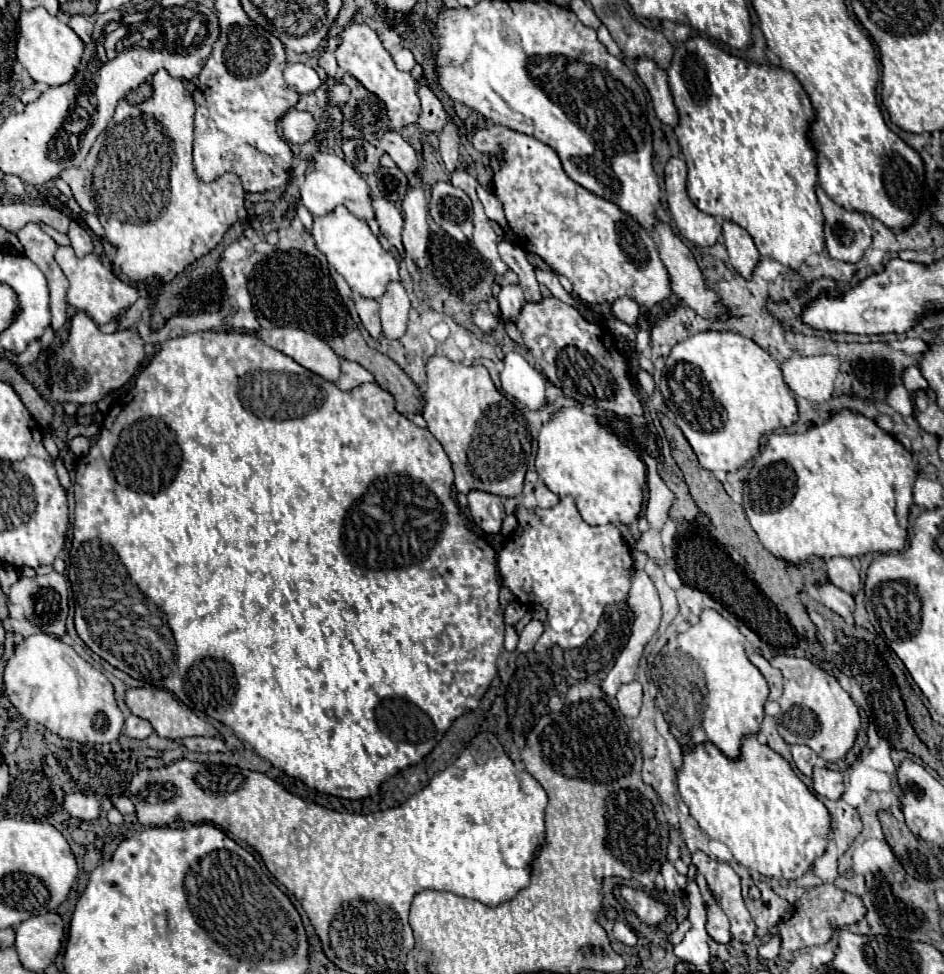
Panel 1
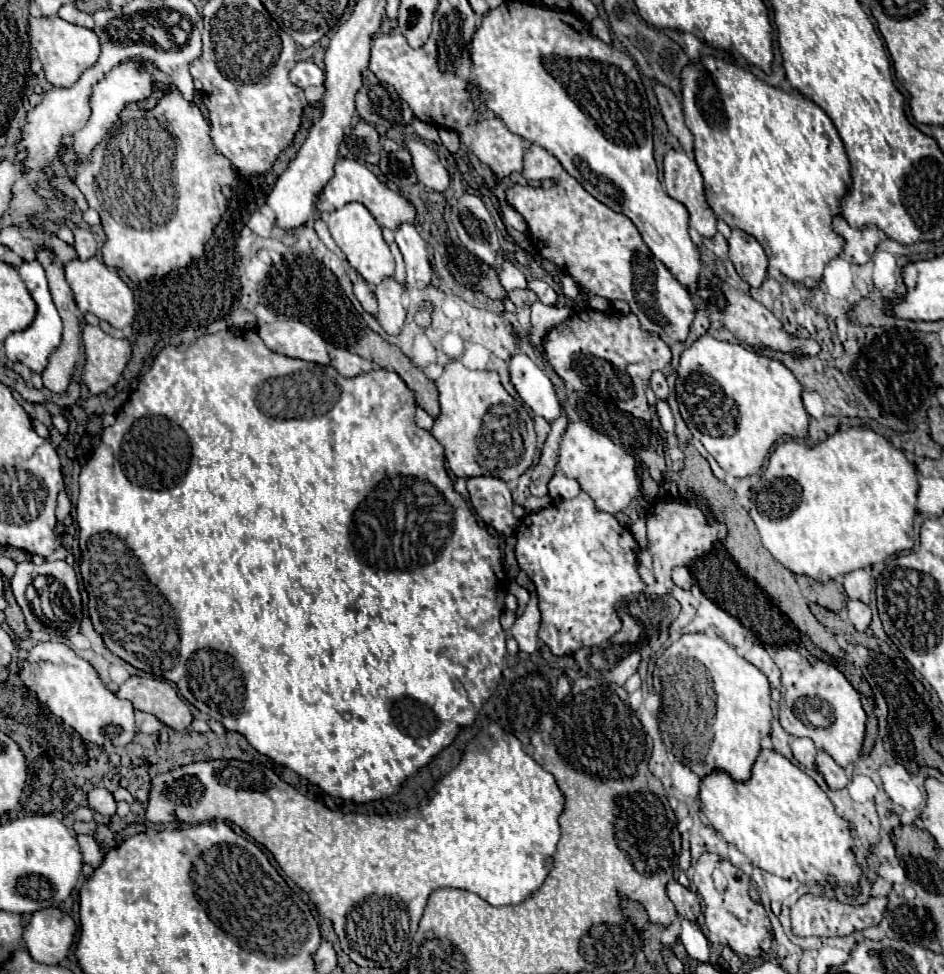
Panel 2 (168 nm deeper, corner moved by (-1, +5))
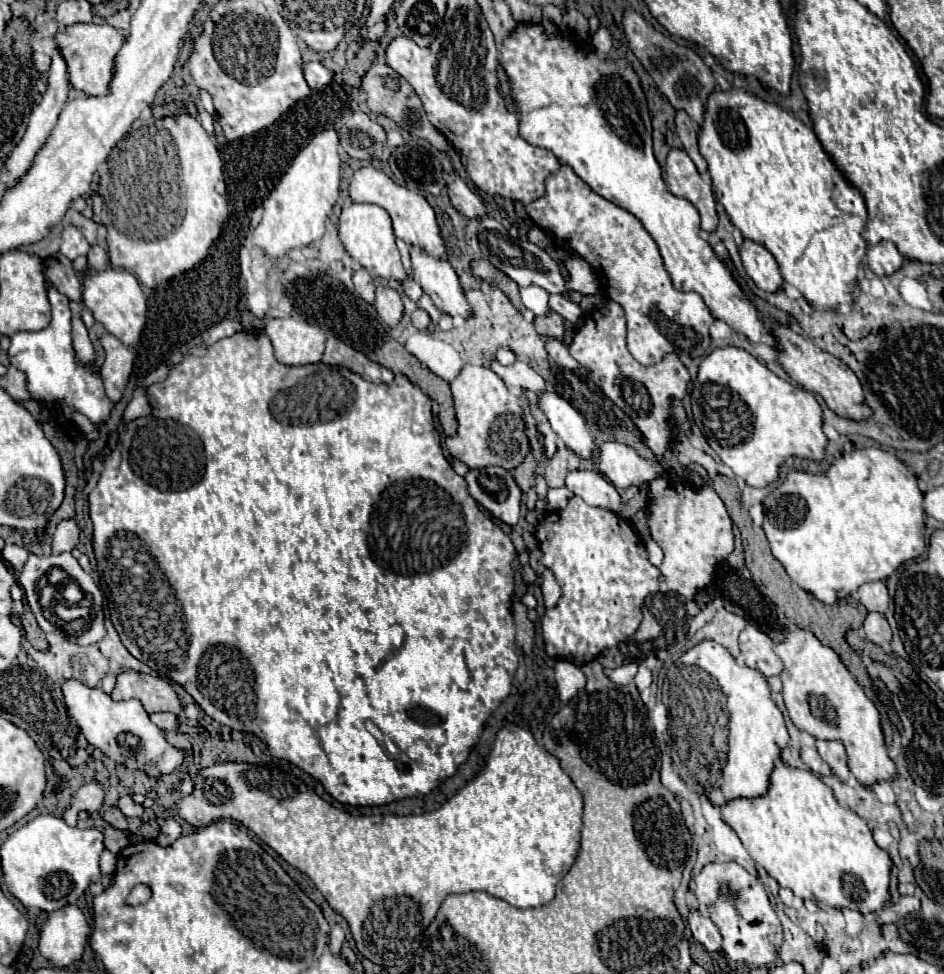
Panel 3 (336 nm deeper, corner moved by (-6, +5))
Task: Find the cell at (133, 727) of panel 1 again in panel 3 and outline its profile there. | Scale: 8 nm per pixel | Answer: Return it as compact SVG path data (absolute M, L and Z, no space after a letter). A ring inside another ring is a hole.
M169 712L151 714L149 718L151 718L151 722L153 722L155 726L159 726L163 732L169 732L169 730L173 730L173 728L177 726L177 716L175 716L175 714L169 714Z

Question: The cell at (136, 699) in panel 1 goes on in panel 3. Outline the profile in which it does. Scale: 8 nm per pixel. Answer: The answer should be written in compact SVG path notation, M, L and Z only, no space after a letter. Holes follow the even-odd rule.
M123 672L117 676L117 686L111 694L113 700L129 700L139 698L143 708L151 712L171 712L179 716L183 712L183 704L175 692L175 688L159 676L139 674L139 672Z

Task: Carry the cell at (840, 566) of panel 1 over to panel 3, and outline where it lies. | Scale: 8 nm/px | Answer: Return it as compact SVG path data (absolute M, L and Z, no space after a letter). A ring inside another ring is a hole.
M867 582L867 584L863 584L857 590L857 596L859 596L859 602L867 610L873 610L873 612L879 612L879 614L883 614L887 610L889 594L887 594L887 588L885 588L883 582Z

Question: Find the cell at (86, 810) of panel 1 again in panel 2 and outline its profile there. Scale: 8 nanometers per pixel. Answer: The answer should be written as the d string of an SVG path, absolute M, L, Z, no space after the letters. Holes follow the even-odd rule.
M96 788L88 794L88 804L92 810L100 812L102 816L112 816L116 812L116 800L110 790L106 788Z

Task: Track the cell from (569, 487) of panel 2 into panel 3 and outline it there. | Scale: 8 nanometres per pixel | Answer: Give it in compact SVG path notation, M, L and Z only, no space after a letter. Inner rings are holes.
M589 470L569 472L565 478L565 486L591 506L599 506L613 512L621 508L619 492L599 472L589 472Z

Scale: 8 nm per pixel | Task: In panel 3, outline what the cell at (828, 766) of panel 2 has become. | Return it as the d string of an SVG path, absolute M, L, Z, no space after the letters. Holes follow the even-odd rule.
M817 740L817 750L819 750L819 756L829 764L833 774L841 782L847 782L851 772L847 768L847 756L845 756L845 748L841 746L841 742L837 742L837 740L833 740L833 742Z

